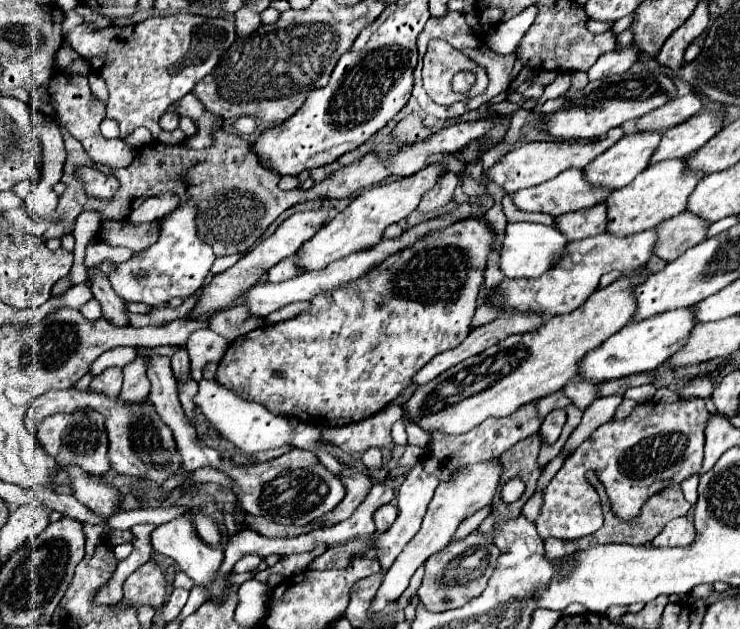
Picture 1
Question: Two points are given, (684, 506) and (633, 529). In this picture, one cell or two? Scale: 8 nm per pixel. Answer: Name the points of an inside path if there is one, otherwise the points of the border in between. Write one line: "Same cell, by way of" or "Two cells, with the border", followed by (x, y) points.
Same cell, by way of (658, 520)

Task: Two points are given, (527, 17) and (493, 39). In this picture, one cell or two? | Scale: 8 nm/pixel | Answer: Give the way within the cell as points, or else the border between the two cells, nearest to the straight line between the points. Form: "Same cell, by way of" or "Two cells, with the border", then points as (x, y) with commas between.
Same cell, by way of (511, 35)

